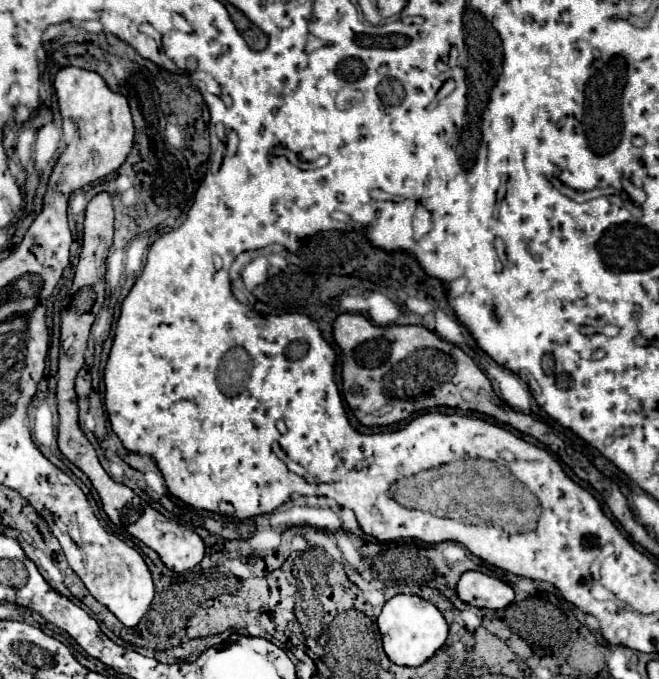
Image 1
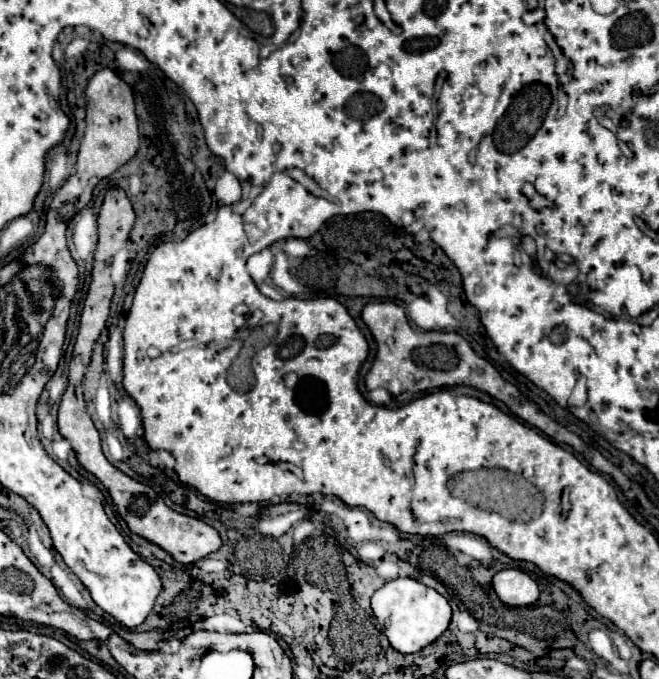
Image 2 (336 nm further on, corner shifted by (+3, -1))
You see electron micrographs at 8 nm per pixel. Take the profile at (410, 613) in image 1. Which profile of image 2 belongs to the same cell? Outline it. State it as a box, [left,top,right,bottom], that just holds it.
[371,578,451,654]

